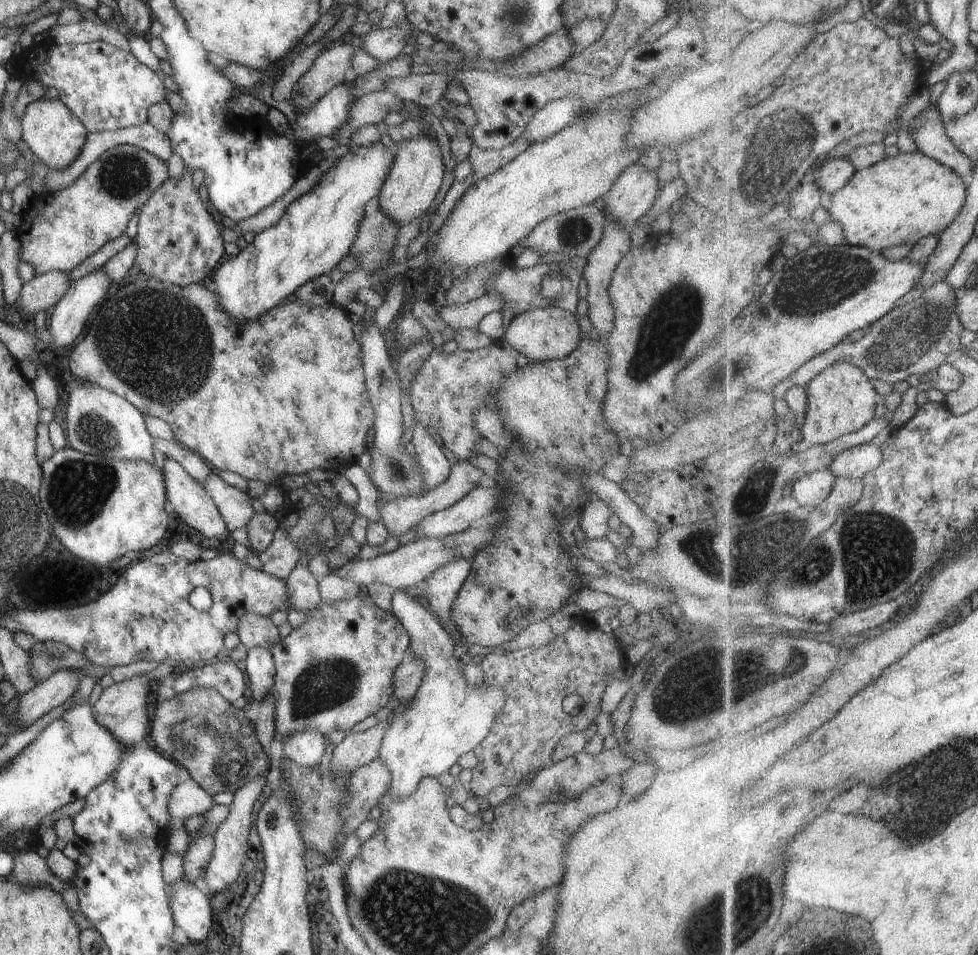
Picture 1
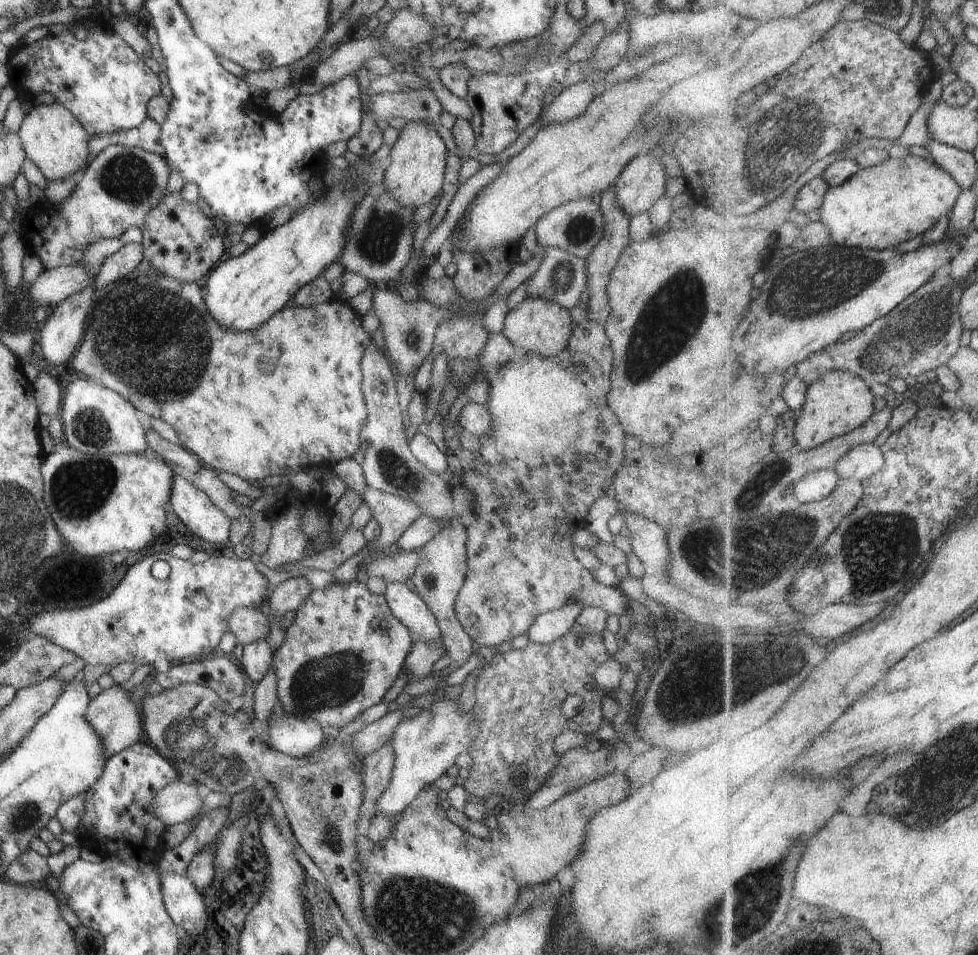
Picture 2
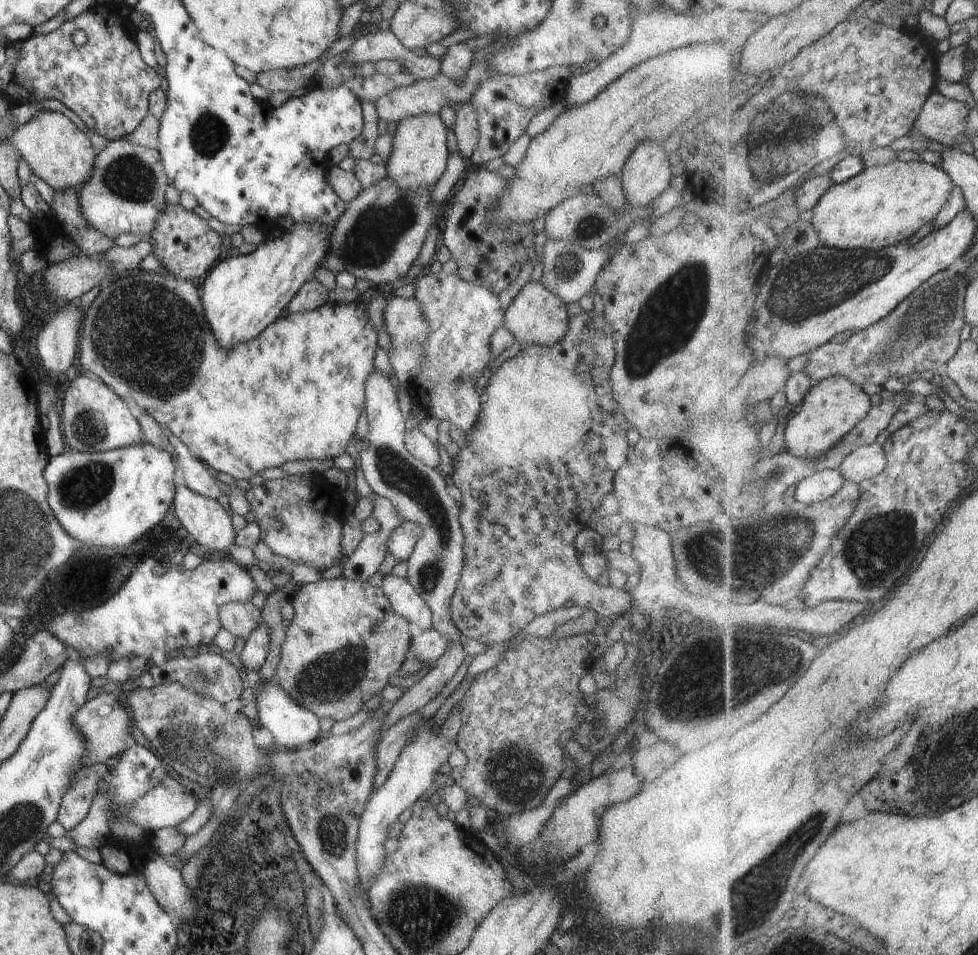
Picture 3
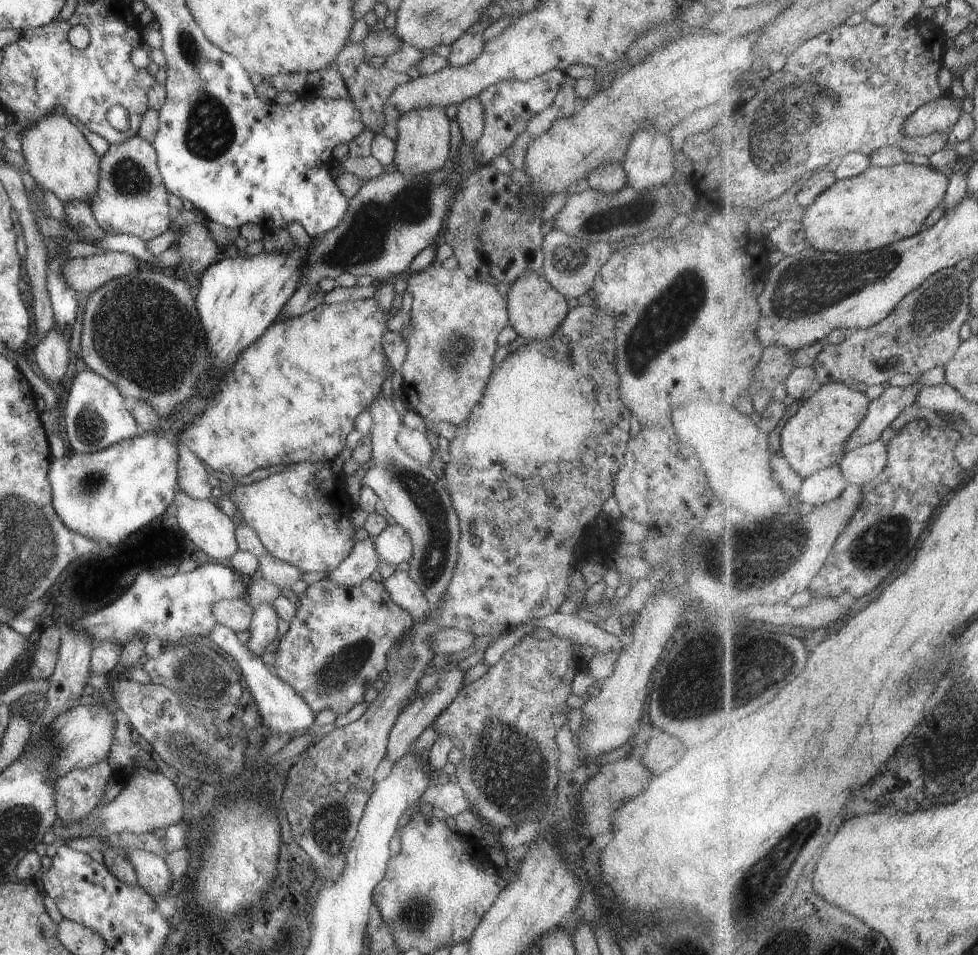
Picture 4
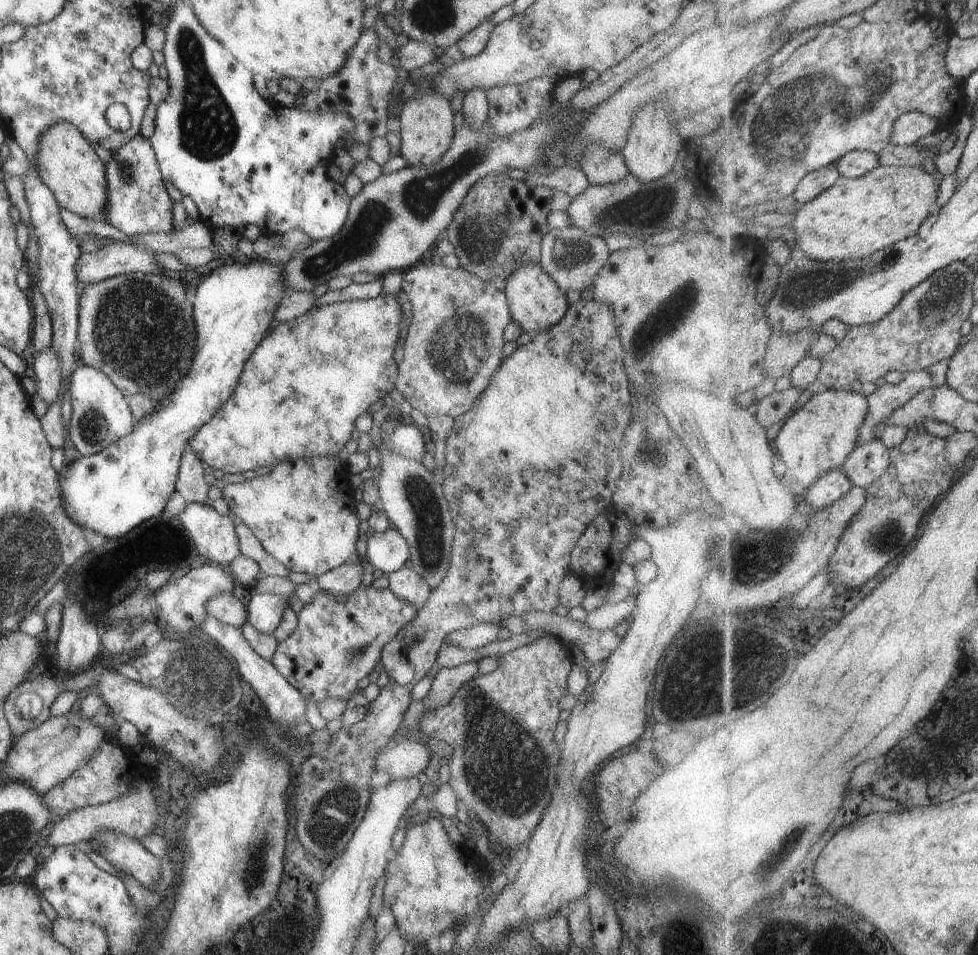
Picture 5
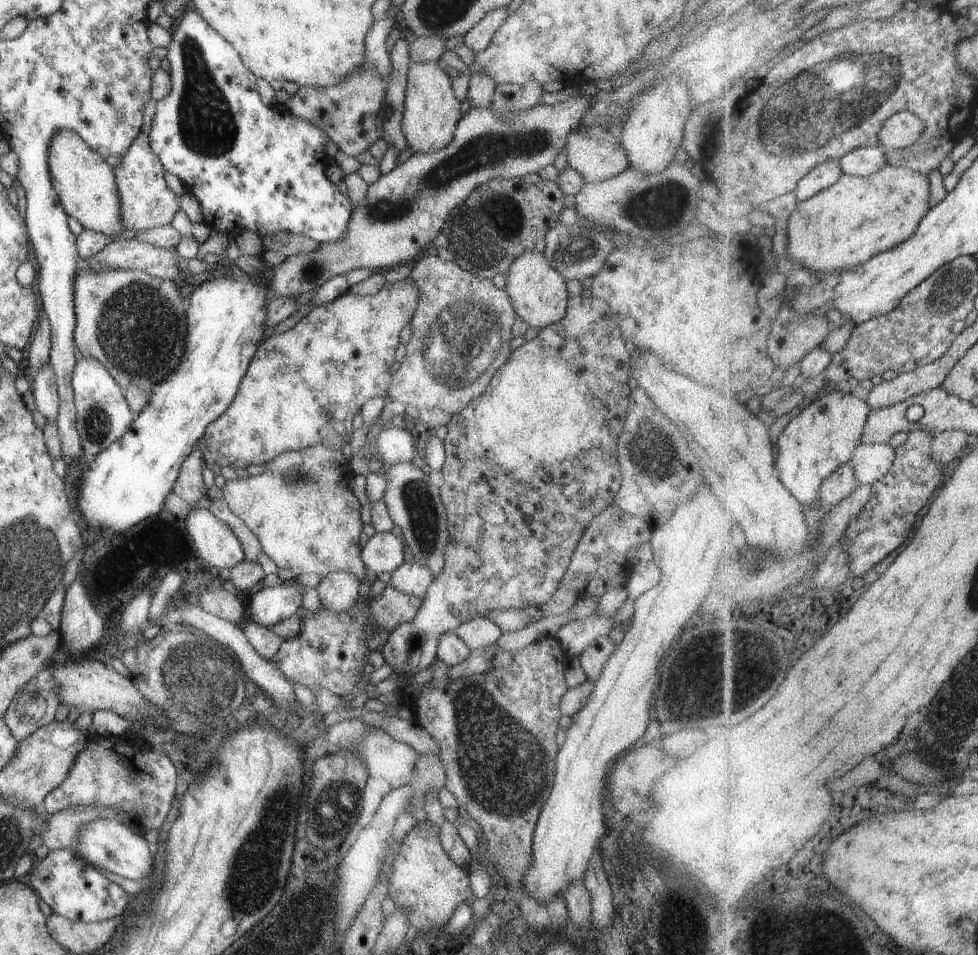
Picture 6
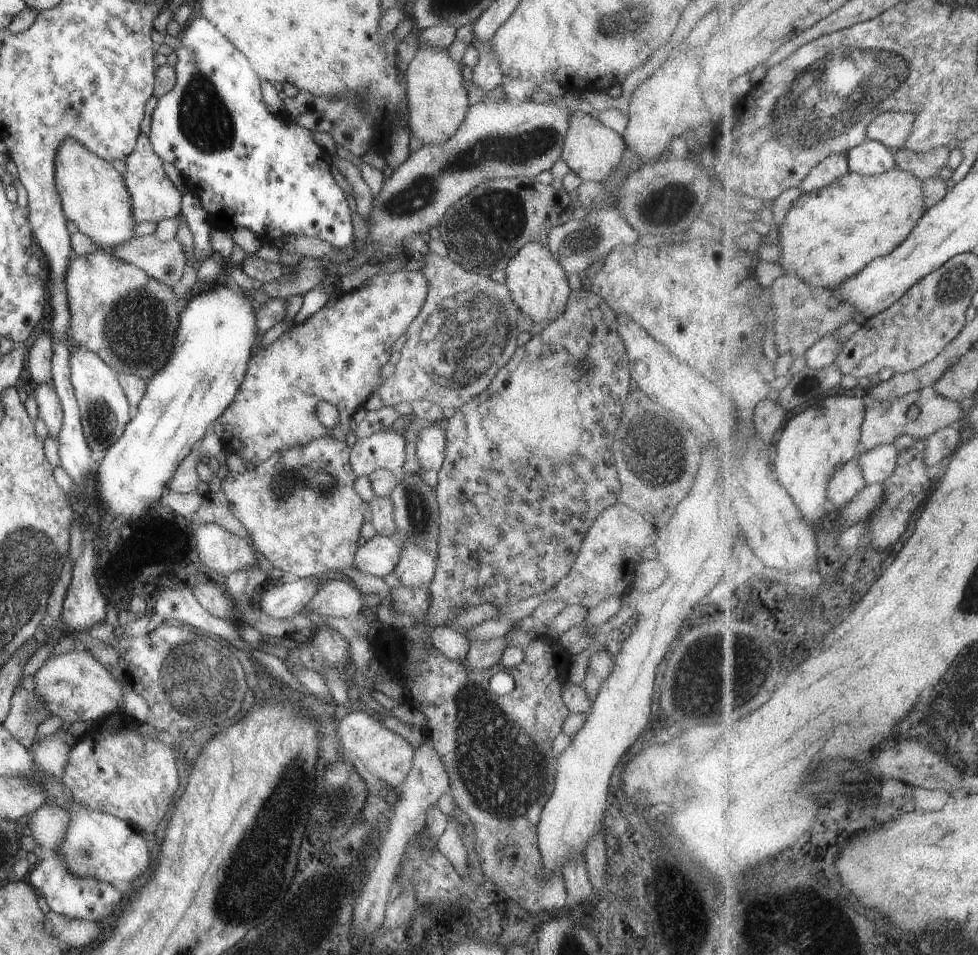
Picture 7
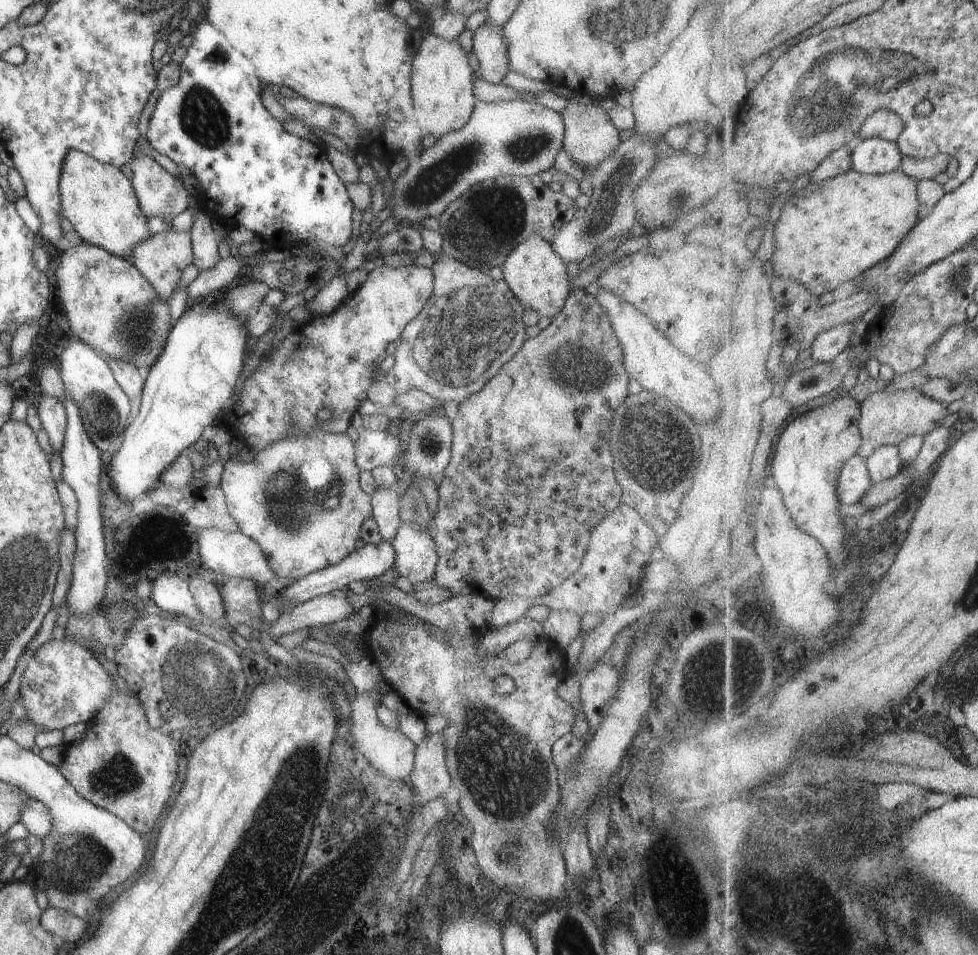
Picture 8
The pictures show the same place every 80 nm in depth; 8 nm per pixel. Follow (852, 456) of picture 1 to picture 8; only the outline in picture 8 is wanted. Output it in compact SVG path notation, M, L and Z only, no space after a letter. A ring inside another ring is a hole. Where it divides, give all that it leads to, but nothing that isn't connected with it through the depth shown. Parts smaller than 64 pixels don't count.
M879 447L867 459L868 471L872 476L872 482L883 482L889 478L895 478L903 470L904 460L901 458L898 447Z

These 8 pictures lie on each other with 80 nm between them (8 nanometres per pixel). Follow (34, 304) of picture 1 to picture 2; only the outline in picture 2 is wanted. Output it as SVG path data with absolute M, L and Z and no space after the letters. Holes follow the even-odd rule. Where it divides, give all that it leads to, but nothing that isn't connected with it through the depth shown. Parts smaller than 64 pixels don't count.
M79 263L43 269L30 282L28 296L32 302L39 302L46 307L49 304L57 304L67 295L81 290L87 283L93 283L93 276L86 273Z

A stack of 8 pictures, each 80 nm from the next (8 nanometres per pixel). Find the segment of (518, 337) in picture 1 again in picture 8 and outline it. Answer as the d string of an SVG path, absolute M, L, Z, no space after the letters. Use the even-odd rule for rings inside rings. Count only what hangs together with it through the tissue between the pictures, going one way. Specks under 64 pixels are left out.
M533 233L516 244L504 258L500 270L502 279L523 308L534 310L539 317L550 319L561 312L569 290L566 264L540 235Z

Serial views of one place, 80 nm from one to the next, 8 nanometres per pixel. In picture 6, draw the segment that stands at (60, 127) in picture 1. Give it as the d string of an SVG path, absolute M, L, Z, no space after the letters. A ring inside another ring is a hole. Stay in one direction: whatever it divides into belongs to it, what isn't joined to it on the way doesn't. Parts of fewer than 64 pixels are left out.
M67 129L53 134L47 147L46 163L51 186L65 215L75 218L85 230L117 239L124 227L112 166L105 163L98 152L92 151L76 132Z

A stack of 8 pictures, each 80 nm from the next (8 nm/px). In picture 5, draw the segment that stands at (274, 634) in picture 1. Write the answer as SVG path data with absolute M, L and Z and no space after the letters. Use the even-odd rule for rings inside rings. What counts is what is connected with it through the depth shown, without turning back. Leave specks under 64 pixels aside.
M232 592L212 596L204 607L207 615L233 628L240 629L246 622L245 606Z

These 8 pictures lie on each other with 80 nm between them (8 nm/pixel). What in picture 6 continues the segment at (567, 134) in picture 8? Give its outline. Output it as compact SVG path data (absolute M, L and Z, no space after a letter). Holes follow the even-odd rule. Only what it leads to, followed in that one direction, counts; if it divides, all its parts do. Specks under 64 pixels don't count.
M601 125L572 128L566 138L566 164L581 175L585 183L604 181L617 176L628 167L626 152L621 146L618 135L605 130Z

